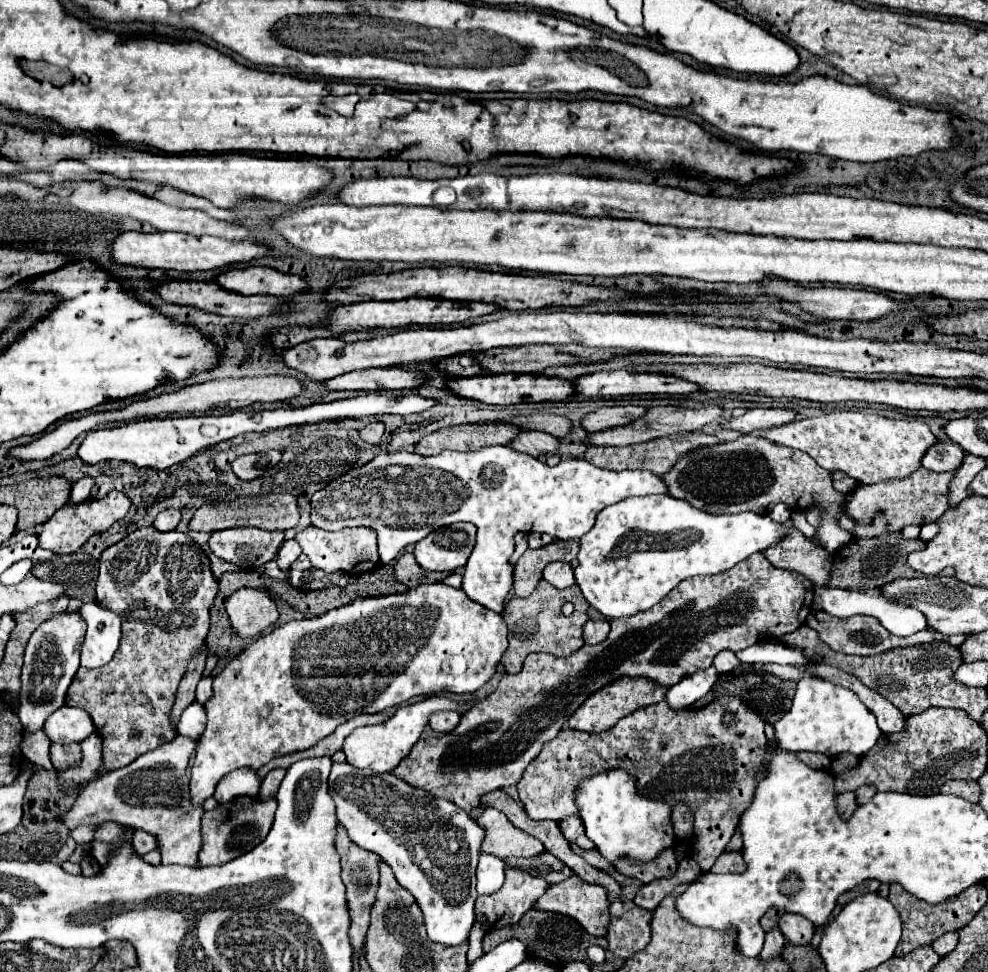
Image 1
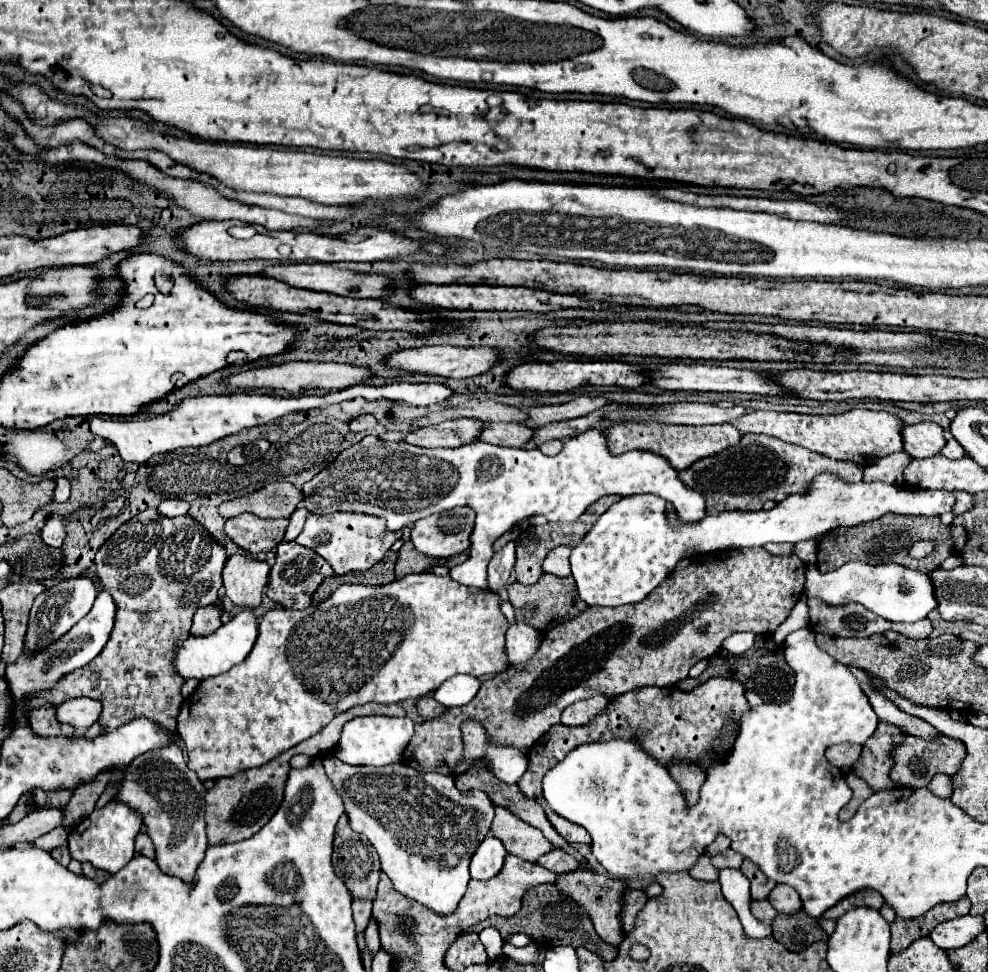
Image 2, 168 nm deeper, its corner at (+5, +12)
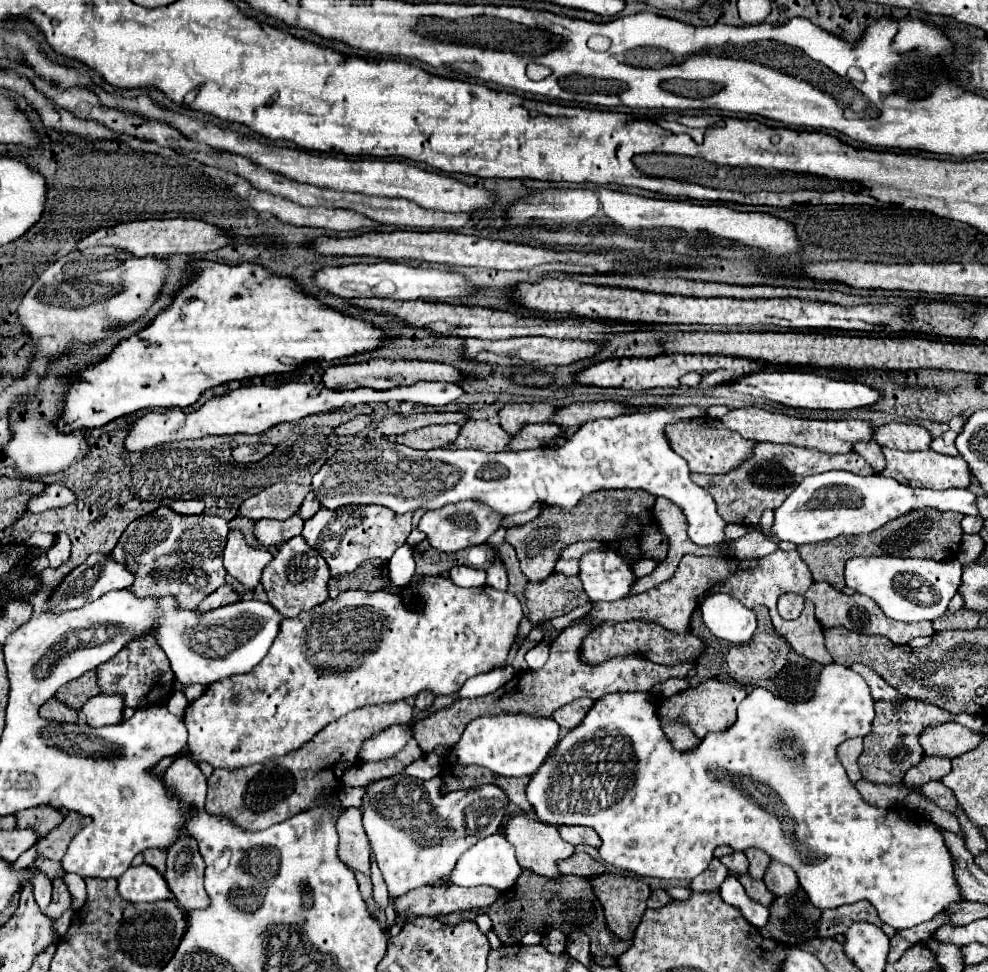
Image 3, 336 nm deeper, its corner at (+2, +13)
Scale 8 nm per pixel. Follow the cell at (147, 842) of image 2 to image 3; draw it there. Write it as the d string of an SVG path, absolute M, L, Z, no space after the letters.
M151 848L151 850L143 852L143 856L145 856L145 862L147 862L149 866L155 866L161 874L165 872L165 852L163 852L163 850Z

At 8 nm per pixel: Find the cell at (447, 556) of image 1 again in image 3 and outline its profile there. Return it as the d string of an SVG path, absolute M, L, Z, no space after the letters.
M465 500L465 502L447 504L437 510L427 510L423 514L423 518L419 520L419 530L427 534L427 540L439 552L459 552L463 548L479 546L479 544L487 542L487 538L499 528L499 524L501 524L499 514L495 510L491 510L487 504L475 502L475 500Z

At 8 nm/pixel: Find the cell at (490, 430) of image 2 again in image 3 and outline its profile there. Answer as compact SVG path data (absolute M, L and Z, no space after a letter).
M467 420L451 448L475 448L483 452L501 452L507 448L511 436L491 420Z

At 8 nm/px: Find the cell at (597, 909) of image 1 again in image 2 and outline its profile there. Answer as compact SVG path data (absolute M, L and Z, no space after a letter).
M576 869L576 871L570 871L570 873L562 873L558 875L558 879L554 881L554 887L566 895L566 897L572 897L592 919L594 923L594 929L596 933L610 945L620 945L622 939L624 939L624 933L620 929L620 921L618 921L618 911L620 911L620 895L624 893L624 883L620 879L614 879L614 877L606 877L606 875L598 875L590 869Z

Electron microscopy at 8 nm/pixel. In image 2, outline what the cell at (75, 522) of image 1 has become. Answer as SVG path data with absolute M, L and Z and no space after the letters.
M52 515L44 529L42 529L42 541L50 547L62 547L64 539L66 539L66 523L70 521L70 517L60 517L60 515Z

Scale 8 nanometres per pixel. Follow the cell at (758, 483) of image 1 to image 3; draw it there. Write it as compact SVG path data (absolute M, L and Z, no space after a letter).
M757 444L755 456L751 456L751 460L747 460L747 464L739 466L735 472L729 472L723 476L691 474L691 480L713 496L717 504L717 514L727 524L757 526L761 520L761 514L765 510L777 510L805 476L813 476L829 470L845 470L859 476L875 474L873 468L855 452L827 454L827 452L807 450L799 446L787 446L787 444Z

